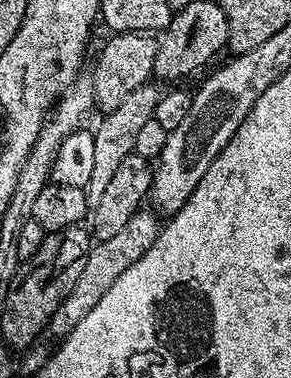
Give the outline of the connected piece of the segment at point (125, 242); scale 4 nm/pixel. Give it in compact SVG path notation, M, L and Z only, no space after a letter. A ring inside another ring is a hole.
M142 207L135 215L131 215L127 227L123 227L123 231L119 231L119 235L106 241L97 241L85 257L83 271L79 274L75 287L71 287L71 295L67 295L67 299L63 299L59 311L55 311L55 315L51 315L47 330L48 336L64 339L76 327L79 319L83 319L83 315L87 315L87 311L91 311L91 307L95 307L95 303L99 303L99 299L103 299L105 292L111 288L111 283L115 283L115 279L119 279L119 275L123 275L123 271L127 271L127 267L131 267L131 263L139 263L139 259L143 259L143 255L147 255L147 251L151 251L151 243L155 243L155 239L160 235L161 226L162 222L159 220L158 214Z

